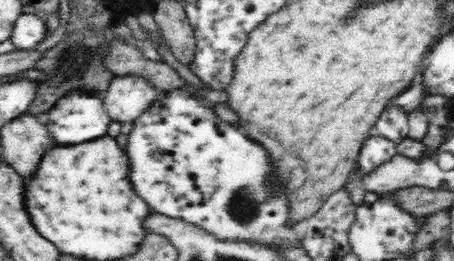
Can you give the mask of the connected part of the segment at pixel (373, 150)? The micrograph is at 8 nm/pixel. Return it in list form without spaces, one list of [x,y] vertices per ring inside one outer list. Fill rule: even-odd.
[[[372,135],[363,143],[356,162],[356,177],[366,178],[376,172],[378,167],[386,163],[396,153],[396,143],[382,136]]]

